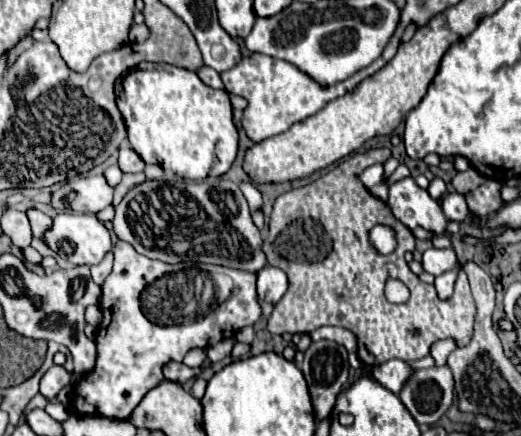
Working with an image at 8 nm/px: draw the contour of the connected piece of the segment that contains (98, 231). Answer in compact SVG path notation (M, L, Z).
M58 214L54 218L52 228L46 232L46 244L48 248L58 248L60 256L64 256L68 262L76 266L94 266L102 262L102 258L112 252L112 236L110 230L100 222L94 214Z

